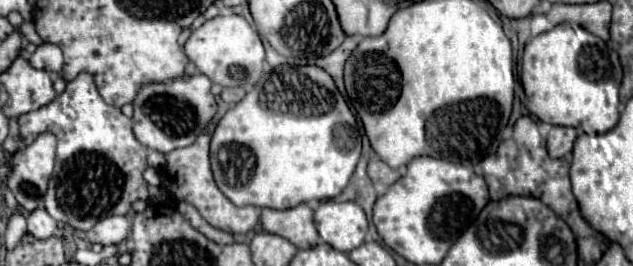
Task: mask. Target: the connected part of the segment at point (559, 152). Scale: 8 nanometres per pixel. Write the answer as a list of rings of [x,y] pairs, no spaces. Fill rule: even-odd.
[[[553,126],[547,136],[547,150],[551,158],[565,158],[573,150],[573,142],[577,138],[575,128],[565,128],[565,126]]]

